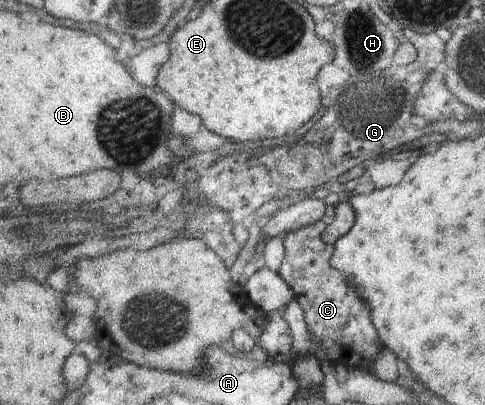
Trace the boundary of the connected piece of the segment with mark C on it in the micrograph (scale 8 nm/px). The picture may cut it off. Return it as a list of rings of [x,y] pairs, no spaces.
[[[320,220],[285,234],[286,257],[279,274],[290,285],[304,310],[312,341],[326,351],[332,365],[370,371],[385,346],[359,291],[348,283],[347,275],[332,267],[331,259],[336,246],[324,243],[323,233],[327,230],[327,224],[327,220]]]

